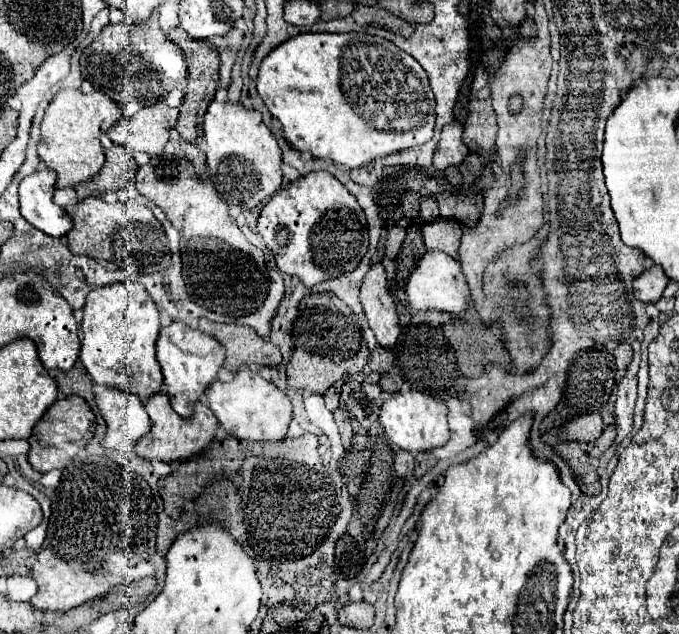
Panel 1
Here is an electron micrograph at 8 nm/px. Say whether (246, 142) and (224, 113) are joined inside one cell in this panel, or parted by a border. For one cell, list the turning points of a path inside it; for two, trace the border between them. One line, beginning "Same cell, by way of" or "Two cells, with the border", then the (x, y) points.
Same cell, by way of (235, 129)

